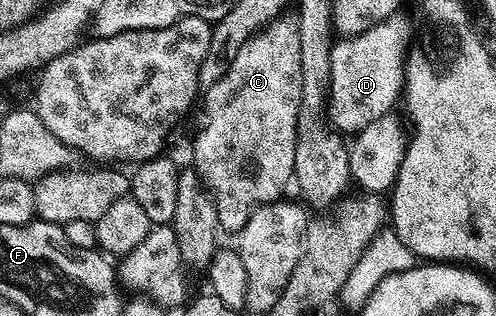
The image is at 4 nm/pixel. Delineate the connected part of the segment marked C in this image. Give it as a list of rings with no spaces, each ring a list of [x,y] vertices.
[[[280,16],[267,23],[226,63],[223,75],[202,91],[203,127],[195,134],[193,169],[207,187],[217,208],[217,220],[224,231],[245,228],[259,206],[277,202],[295,176],[295,141],[301,108],[301,32],[298,17]]]

